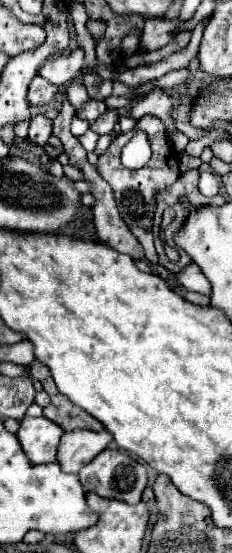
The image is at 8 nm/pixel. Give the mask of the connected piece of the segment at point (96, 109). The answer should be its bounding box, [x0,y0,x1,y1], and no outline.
[78,99,106,123]

